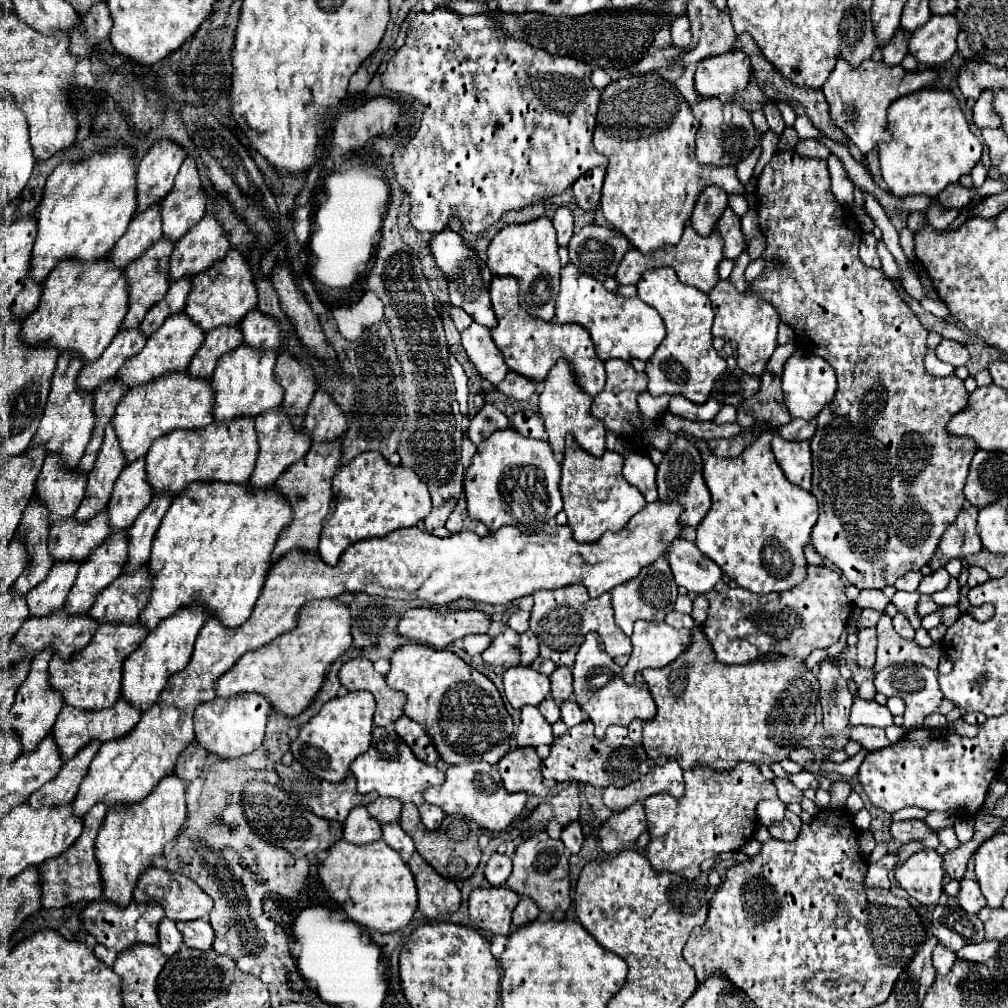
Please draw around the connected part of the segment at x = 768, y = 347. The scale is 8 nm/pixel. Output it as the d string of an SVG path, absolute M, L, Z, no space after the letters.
M719 281L715 289L709 293L709 299L715 311L713 335L735 341L737 343L737 365L747 375L759 377L765 371L767 361L777 347L777 325L781 321L779 313L767 301L755 297L755 293L751 291L739 293L729 281Z

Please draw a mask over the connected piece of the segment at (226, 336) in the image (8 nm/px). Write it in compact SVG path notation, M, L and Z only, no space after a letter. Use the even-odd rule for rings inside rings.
M235 325L235 329L213 329L211 333L205 335L201 349L193 355L191 365L187 369L189 375L201 377L201 379L211 379L219 357L237 349L241 343L243 343L243 337L239 337L237 325Z

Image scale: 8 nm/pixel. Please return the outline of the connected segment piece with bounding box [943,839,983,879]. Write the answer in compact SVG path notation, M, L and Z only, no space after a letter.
M971 839L967 843L963 843L957 849L949 849L949 853L943 855L943 869L953 877L953 879L963 879L963 873L967 869L967 863L971 859L971 855L975 853L975 849L981 845L983 841Z

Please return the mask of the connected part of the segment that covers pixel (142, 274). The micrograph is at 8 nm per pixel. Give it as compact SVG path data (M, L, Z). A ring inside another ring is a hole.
M159 239L155 247L147 249L147 253L127 265L125 277L129 285L129 311L121 323L121 329L139 327L145 313L165 297L169 289L167 269L171 251L173 243Z

